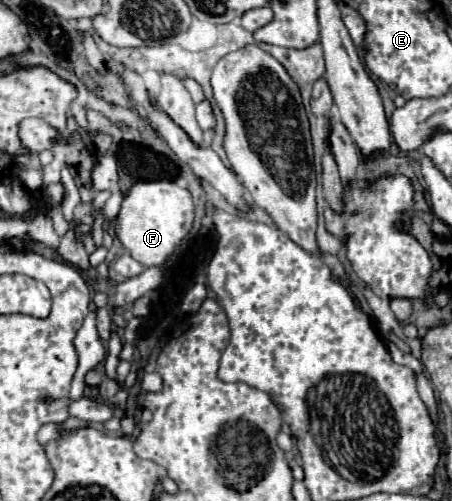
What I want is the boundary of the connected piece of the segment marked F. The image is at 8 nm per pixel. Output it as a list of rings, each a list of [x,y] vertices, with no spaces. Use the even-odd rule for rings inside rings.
[[[137,181],[123,199],[121,211],[113,221],[113,233],[121,245],[143,267],[161,265],[173,255],[193,223],[191,193],[173,181]]]

